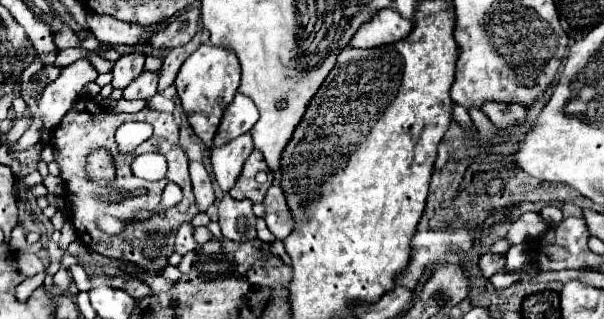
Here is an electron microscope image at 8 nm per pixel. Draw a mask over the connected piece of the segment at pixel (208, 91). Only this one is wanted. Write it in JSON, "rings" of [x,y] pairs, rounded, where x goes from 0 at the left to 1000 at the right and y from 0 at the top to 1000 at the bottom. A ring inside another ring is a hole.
{"rings":[[[331,141],[298,210],[288,273],[295,279],[301,335],[308,348],[311,386],[318,392],[321,417],[338,442],[348,467],[358,404],[364,392],[371,335],[387,310],[391,279],[397,266],[397,197],[384,154],[354,147],[354,141]]]}

